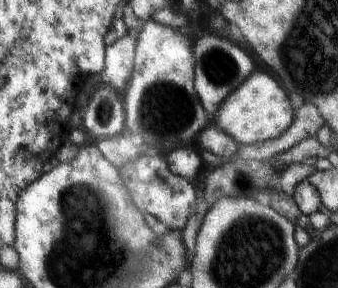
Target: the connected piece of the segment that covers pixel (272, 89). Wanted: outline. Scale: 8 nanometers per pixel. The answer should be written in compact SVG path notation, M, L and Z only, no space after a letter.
M251 73L247 81L243 81L235 91L231 91L217 115L213 117L215 127L221 129L237 141L240 146L251 145L252 143L263 143L275 139L285 133L291 127L295 119L295 109L289 100L289 94L267 73Z

